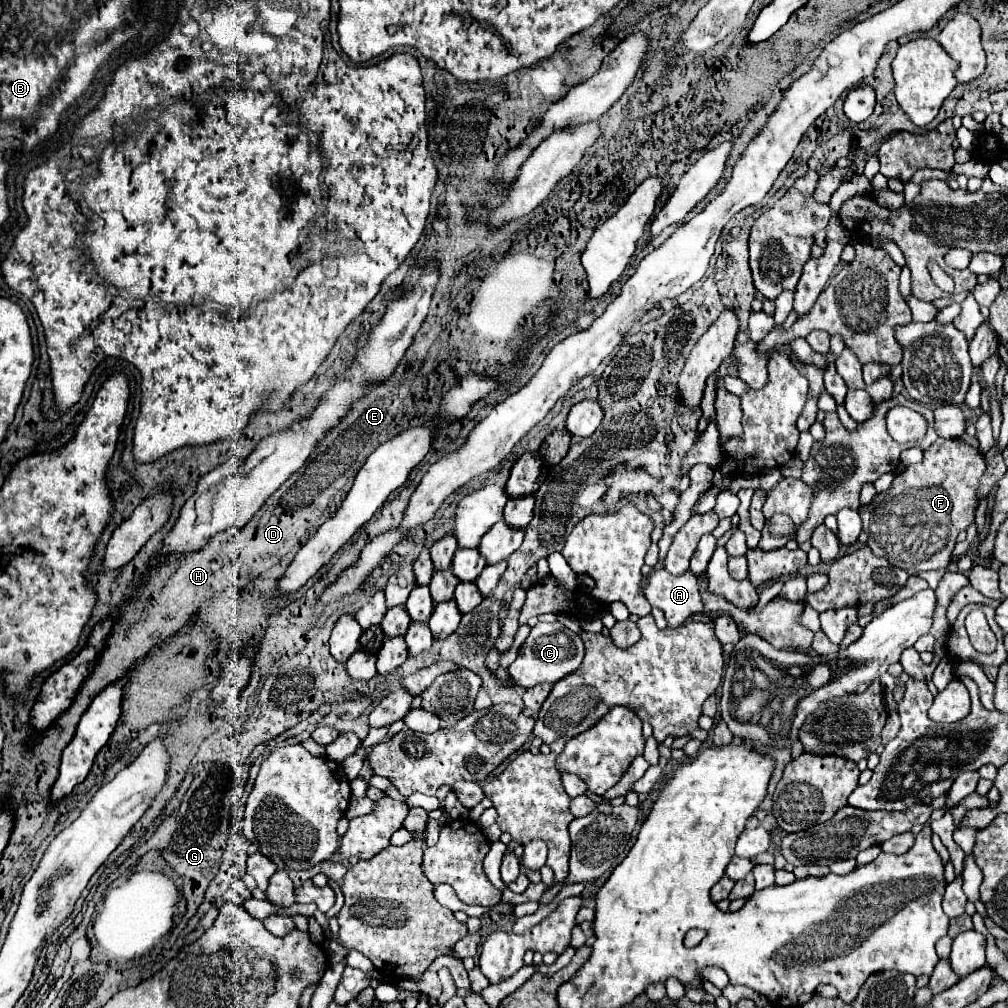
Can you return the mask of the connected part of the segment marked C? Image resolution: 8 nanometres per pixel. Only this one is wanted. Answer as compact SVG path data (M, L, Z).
M560 621L538 623L536 627L532 627L528 639L524 641L524 645L518 651L516 661L508 667L508 673L510 673L510 679L514 681L514 685L530 689L544 681L554 681L554 683L560 681L568 673L576 671L580 667L582 659L584 659L584 645L582 645L582 639L578 637L578 633L566 629Z

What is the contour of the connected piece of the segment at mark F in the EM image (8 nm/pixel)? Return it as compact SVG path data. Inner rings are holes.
M938 439L924 451L922 463L906 467L894 477L888 491L858 509L872 553L908 573L948 567L958 533L974 523L976 493L984 471L986 461L978 449L962 439Z

